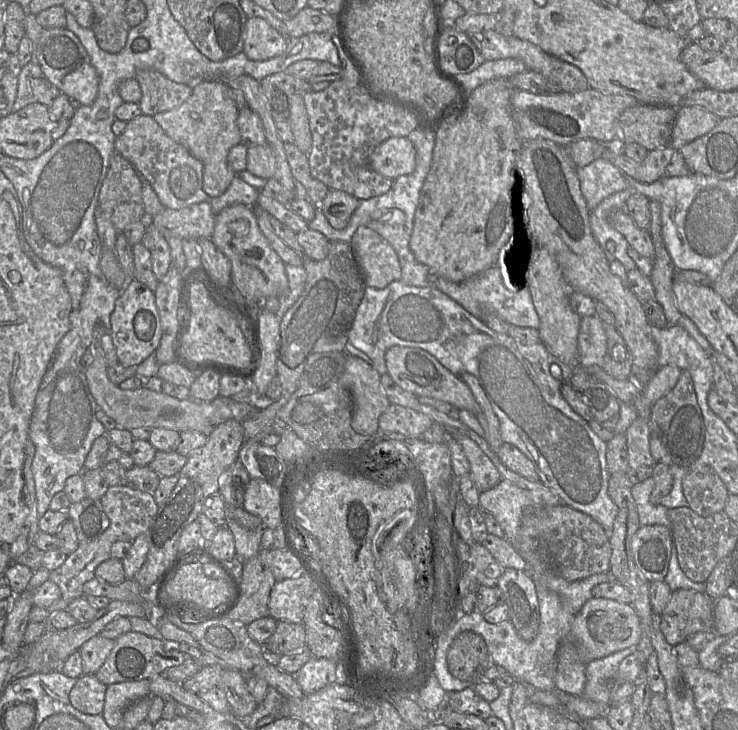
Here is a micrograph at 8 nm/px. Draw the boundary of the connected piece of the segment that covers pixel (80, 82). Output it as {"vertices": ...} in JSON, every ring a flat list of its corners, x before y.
{"vertices":[[43,28,37,45,33,46,33,59,49,81,72,101,83,106,93,104,98,95,99,76,80,39,72,31,67,28]]}

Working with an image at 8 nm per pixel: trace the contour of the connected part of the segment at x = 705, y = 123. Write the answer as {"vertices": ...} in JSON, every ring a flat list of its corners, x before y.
{"vertices":[[677,107,670,145,675,150,679,150,684,145,709,133,717,126,720,120,717,115,703,107]]}

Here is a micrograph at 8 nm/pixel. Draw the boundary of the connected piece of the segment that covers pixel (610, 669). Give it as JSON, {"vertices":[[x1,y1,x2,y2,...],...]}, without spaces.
{"vertices":[[624,649,586,665,586,684,583,697,598,704,610,704,616,671,633,649]]}

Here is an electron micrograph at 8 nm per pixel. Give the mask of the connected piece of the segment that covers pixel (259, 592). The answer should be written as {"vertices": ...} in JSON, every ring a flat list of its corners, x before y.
{"vertices":[[262,550,247,561,243,562,242,578,240,581,240,598,236,607,228,614,228,618,235,622,241,622,248,625,252,621,268,616,268,601,272,587,276,580,265,560,266,552,270,550]]}

